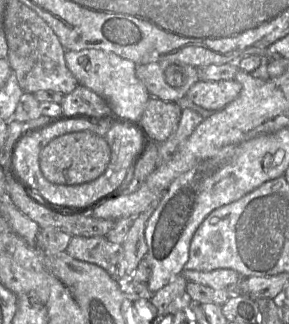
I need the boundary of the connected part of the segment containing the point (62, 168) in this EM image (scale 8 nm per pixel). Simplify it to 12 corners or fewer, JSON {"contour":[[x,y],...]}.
{"contour":[[78,131],[39,154],[49,182],[100,177],[111,157],[103,136]]}

